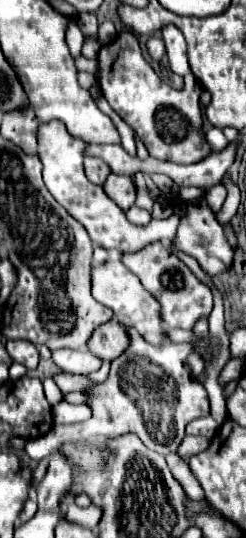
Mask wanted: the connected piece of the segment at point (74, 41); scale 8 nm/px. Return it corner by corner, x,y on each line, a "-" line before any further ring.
72,23
68,27
68,33
66,33
66,41
68,41
68,47
70,47
70,53
72,57
80,57
80,49
82,49
82,43
84,43
84,35
80,31
80,27
76,23

